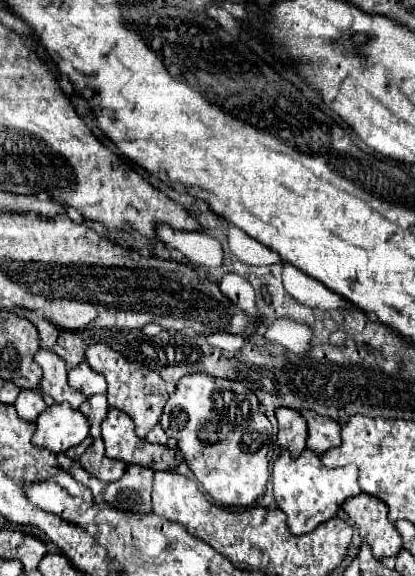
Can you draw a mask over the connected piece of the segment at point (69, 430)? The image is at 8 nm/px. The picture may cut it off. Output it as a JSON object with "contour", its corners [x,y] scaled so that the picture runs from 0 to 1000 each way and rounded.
{"contour":[[[145,700],[111,707],[106,717],[87,727],[77,773],[125,786],[154,786],[169,776],[193,773],[212,759],[212,748],[212,727],[164,700]]]}

